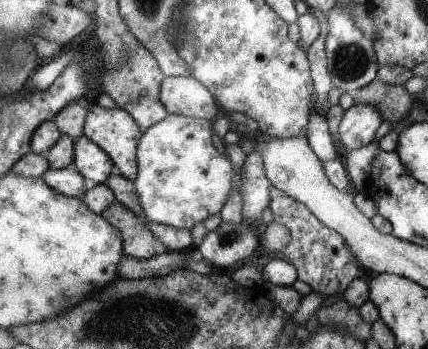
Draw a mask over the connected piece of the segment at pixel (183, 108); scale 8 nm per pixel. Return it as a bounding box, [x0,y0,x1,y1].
[160,76,218,120]

